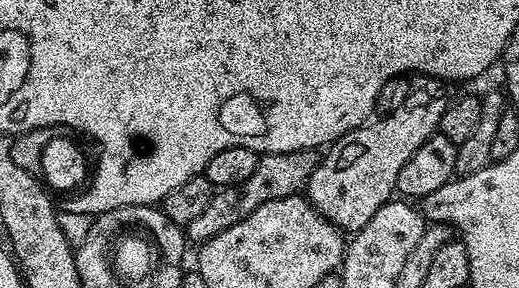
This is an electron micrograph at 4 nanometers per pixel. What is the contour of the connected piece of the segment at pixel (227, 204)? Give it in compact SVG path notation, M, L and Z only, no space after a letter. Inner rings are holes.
M315 149L296 150L295 152L267 152L259 155L256 170L248 177L248 182L240 182L231 188L217 189L208 202L208 207L188 225L185 225L187 241L201 246L206 241L216 238L228 226L236 226L236 222L244 222L252 210L260 210L264 202L276 202L276 198L288 198L297 196L305 189L306 183L310 181L312 170L320 162L320 156Z

